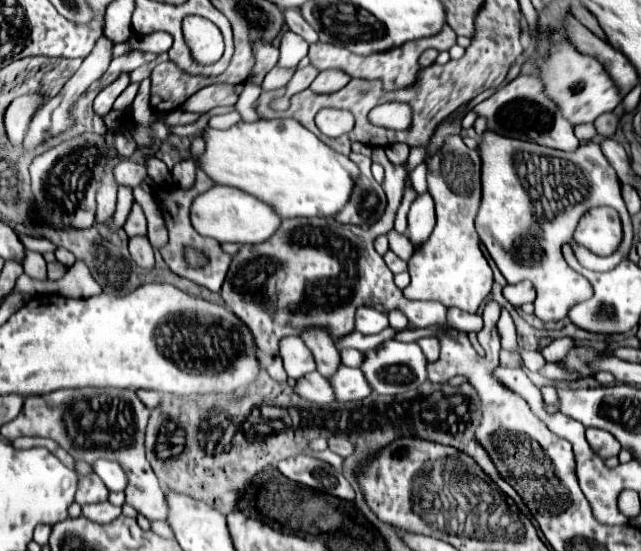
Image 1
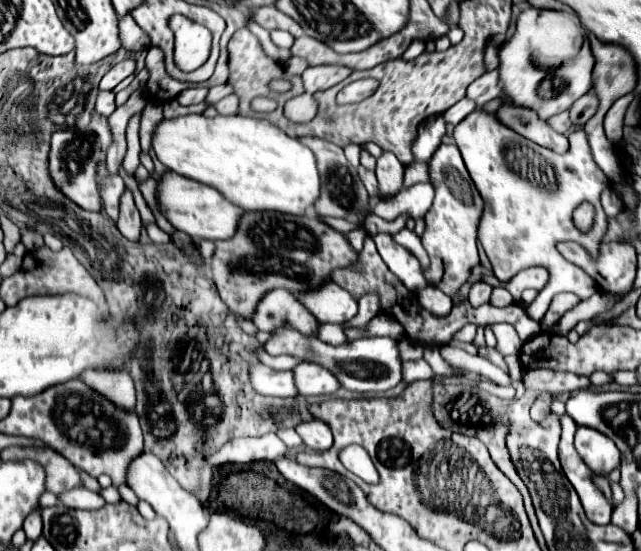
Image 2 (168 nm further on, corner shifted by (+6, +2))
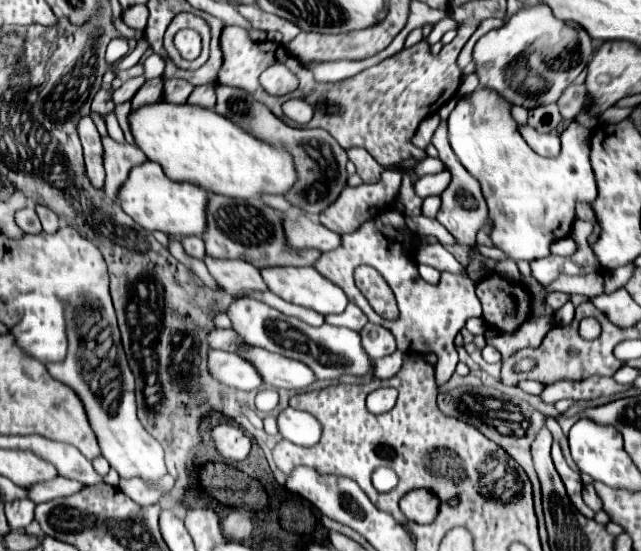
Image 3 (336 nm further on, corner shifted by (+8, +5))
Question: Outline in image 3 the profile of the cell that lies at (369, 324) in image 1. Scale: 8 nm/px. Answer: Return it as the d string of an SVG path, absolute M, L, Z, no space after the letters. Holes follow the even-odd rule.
M279 266L279 268L261 268L261 278L267 284L267 288L277 294L279 298L283 298L285 302L303 306L303 308L311 308L319 314L341 314L345 310L345 306L349 304L343 290L335 284L331 284L327 278L319 276L315 272L313 266Z

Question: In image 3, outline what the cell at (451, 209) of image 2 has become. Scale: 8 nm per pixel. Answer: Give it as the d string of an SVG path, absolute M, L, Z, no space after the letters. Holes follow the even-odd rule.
M441 120L435 134L433 134L433 146L439 150L439 158L443 160L445 168L453 174L453 180L451 184L447 186L447 190L441 194L443 198L443 204L437 212L437 220L457 238L457 244L461 246L475 246L475 234L487 224L489 216L487 216L487 204L485 204L485 198L481 194L481 188L479 188L479 182L461 166L461 162L457 160L455 152L451 150L451 144L449 144L449 138L447 138L447 120Z

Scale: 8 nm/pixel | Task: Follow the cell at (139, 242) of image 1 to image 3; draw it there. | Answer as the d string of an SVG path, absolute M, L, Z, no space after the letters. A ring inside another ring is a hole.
M111 136L101 138L103 144L103 164L107 172L105 180L105 194L117 202L117 192L123 180L127 178L127 172L135 166L147 160L147 156L129 142L115 142Z

